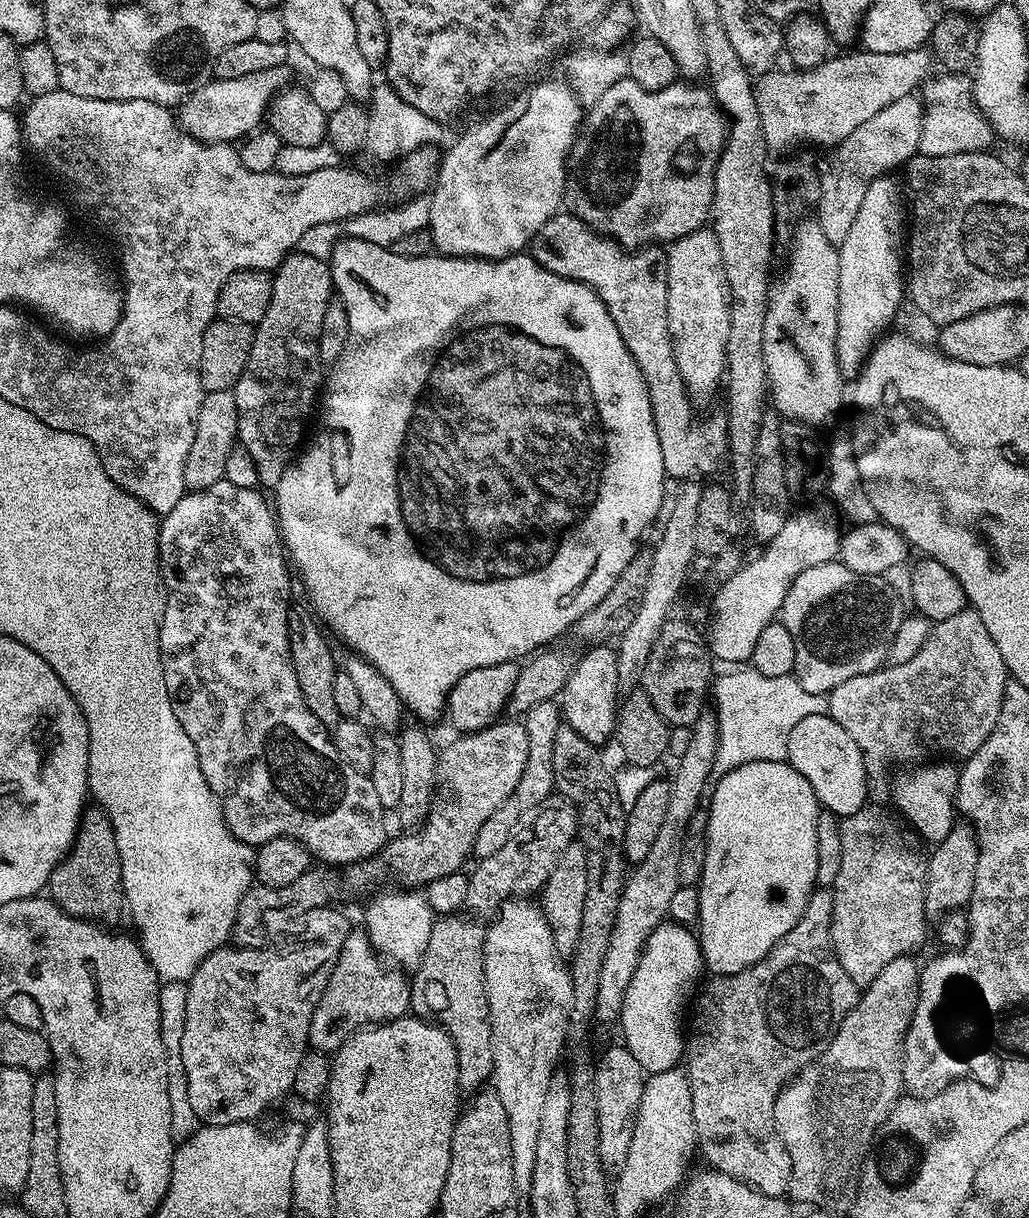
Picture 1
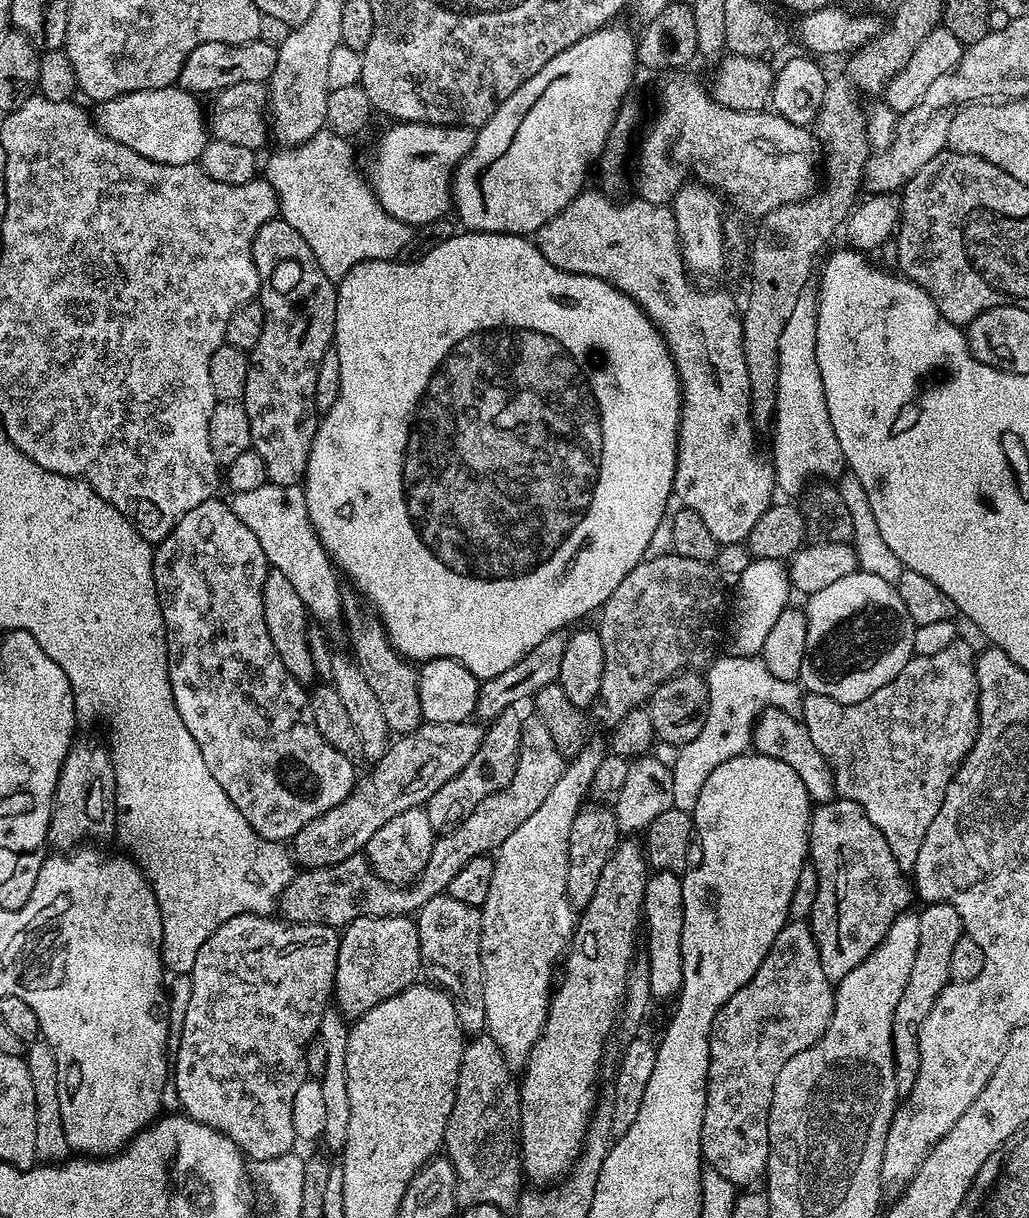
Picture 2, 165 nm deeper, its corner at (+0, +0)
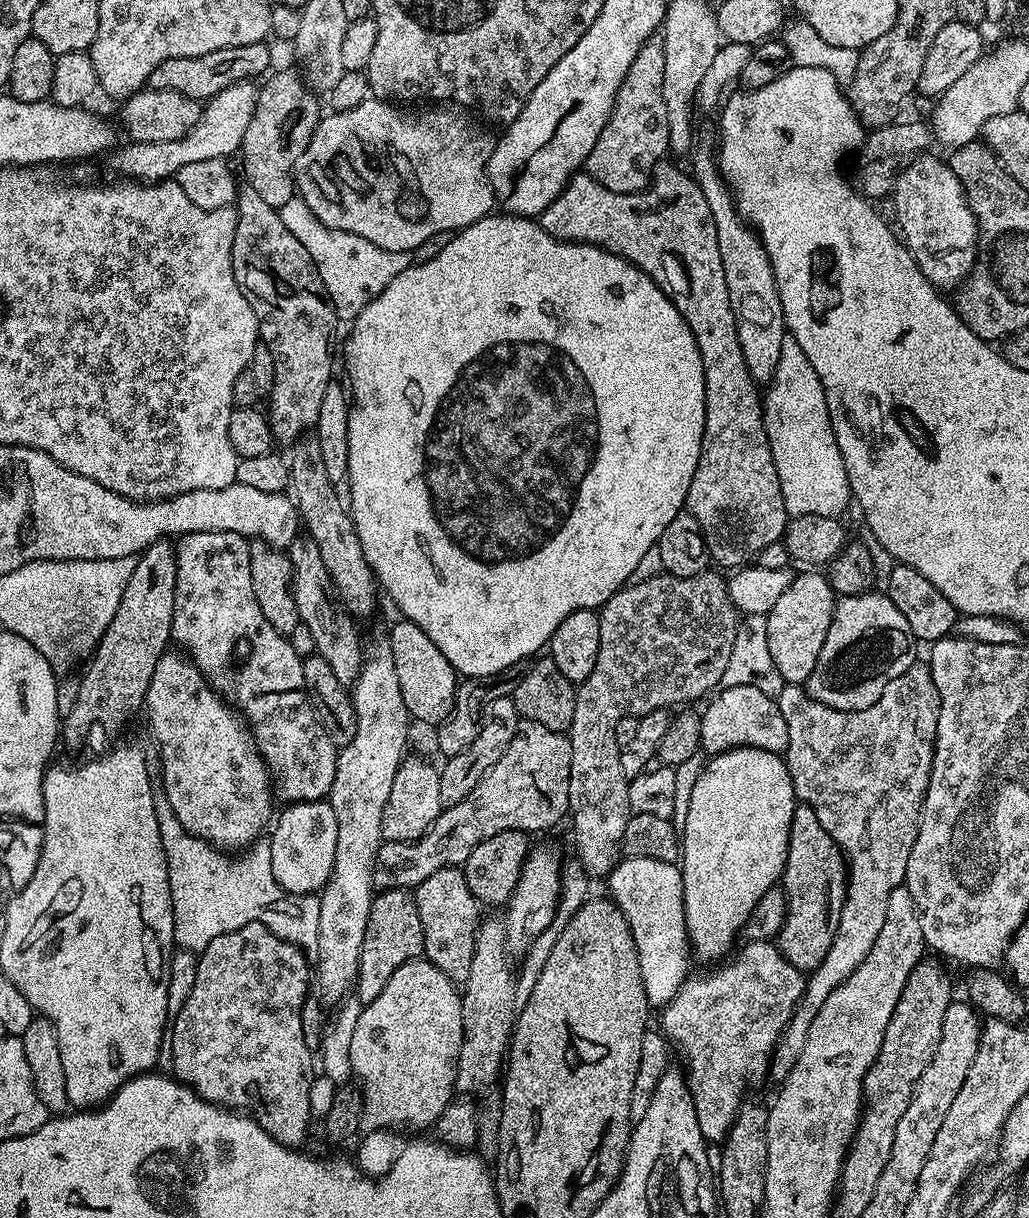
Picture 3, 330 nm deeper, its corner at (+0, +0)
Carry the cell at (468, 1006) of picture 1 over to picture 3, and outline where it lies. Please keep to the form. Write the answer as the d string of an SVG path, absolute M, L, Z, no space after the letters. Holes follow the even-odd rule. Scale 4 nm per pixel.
M463 867L443 868L430 874L430 878L426 878L426 882L422 882L414 889L414 895L418 906L418 918L422 918L423 955L434 966L438 966L438 970L442 970L442 974L446 974L446 978L450 978L453 984L463 985L465 978L470 974L470 962L474 959L476 928L482 919L481 905L474 898L474 894L470 894L470 888L466 886Z

